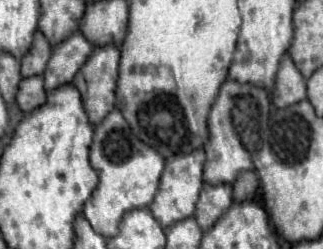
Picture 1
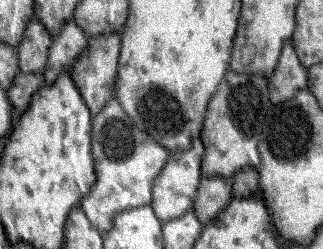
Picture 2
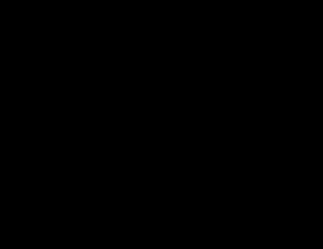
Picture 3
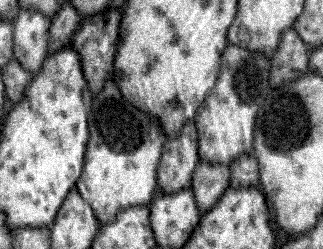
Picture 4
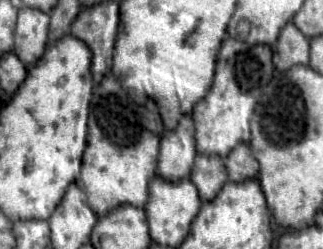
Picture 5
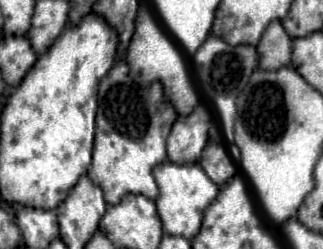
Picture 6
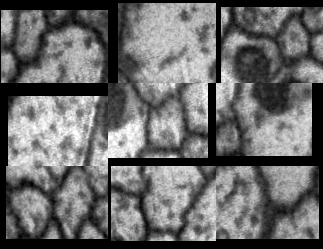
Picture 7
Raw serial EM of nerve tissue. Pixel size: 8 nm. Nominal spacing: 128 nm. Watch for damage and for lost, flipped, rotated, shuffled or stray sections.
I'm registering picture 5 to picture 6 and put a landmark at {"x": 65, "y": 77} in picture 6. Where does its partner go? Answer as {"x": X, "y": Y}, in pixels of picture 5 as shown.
{"x": 55, "y": 82}

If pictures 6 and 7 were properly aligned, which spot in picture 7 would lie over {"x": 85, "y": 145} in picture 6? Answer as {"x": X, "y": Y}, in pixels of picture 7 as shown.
{"x": 81, "y": 162}

